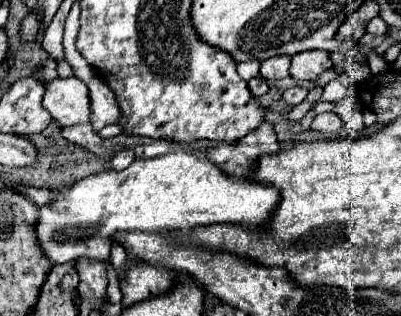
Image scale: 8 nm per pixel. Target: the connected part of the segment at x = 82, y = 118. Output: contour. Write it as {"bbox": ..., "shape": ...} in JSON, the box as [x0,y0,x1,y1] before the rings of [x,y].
{"bbox":[42,78,90,128],"shape":[[[56,78],[46,84],[42,104],[62,128],[90,122],[88,86],[80,78]]]}

